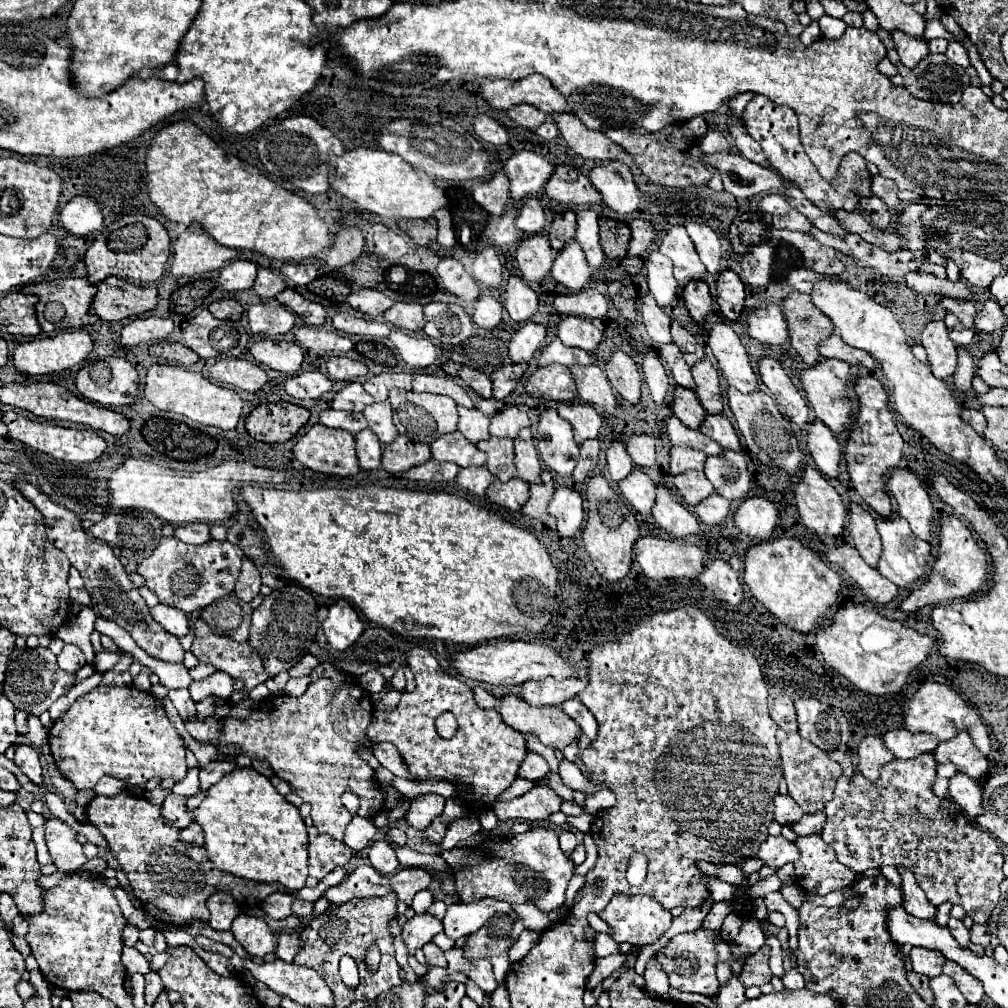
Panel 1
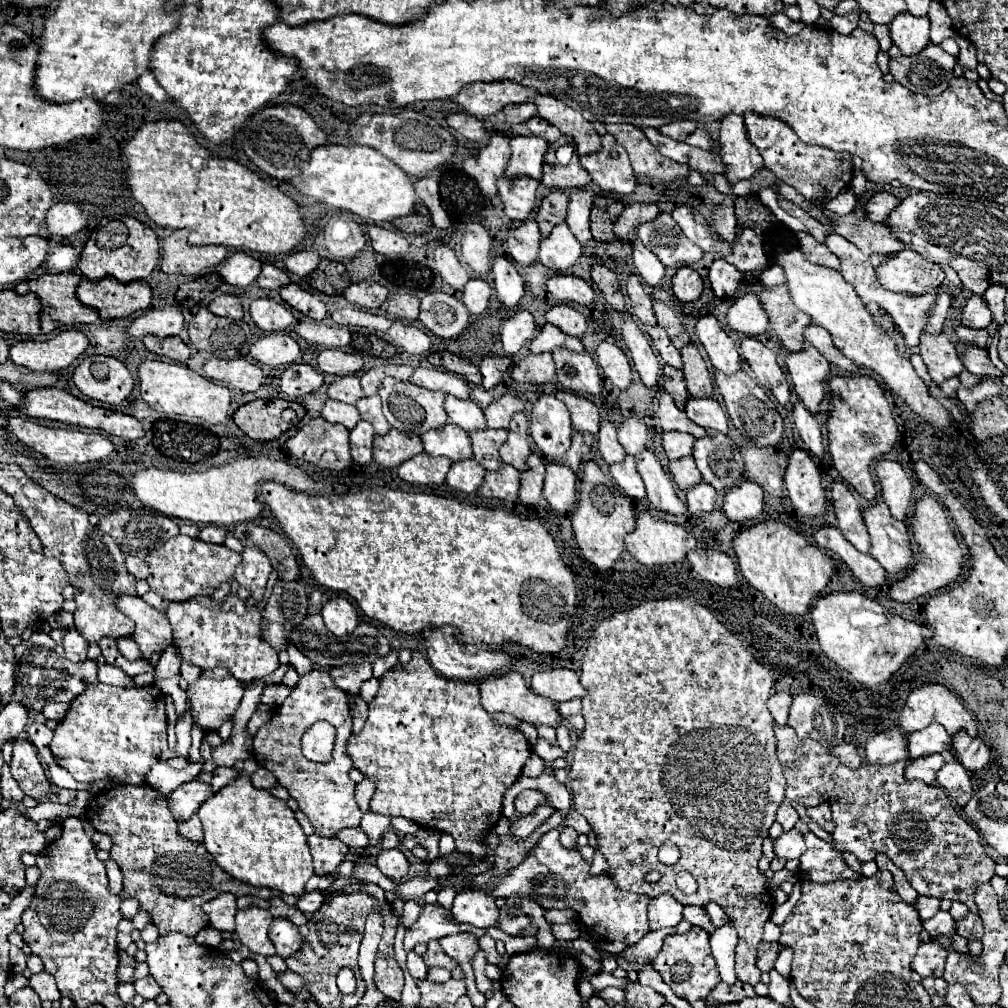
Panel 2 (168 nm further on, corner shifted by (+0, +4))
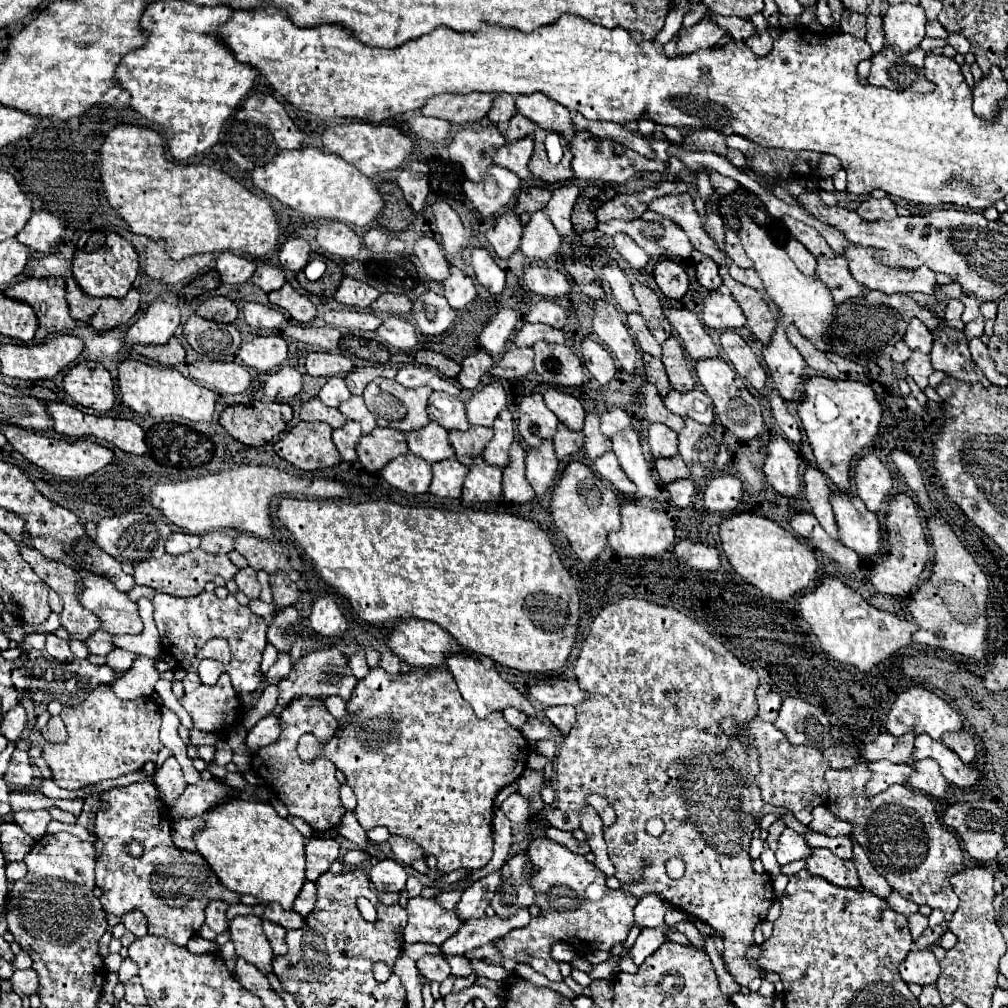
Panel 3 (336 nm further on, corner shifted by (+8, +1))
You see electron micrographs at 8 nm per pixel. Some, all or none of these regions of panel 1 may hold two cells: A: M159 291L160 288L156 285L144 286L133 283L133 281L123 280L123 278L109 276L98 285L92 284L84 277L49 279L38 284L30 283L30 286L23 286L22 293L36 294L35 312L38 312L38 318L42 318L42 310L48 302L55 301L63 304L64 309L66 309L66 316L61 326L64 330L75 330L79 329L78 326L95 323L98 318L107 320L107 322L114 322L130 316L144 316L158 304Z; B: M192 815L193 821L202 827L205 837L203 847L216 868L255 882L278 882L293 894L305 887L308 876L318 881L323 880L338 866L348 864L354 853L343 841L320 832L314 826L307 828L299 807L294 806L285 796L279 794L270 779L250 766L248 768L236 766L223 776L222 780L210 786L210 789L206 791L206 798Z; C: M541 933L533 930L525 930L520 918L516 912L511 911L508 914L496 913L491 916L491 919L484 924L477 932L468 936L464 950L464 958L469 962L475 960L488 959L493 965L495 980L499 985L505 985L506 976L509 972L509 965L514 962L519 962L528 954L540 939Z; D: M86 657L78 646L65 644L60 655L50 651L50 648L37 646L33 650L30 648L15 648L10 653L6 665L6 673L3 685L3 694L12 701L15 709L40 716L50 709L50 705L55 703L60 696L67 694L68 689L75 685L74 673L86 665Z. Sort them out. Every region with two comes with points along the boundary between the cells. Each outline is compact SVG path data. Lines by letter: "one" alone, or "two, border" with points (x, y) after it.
A: two, border (97, 285), (88, 310), (97, 318)
B: two, border (307, 828), (309, 855), (307, 868), (309, 875)
C: two, border (524, 929), (507, 950), (507, 960), (510, 963)
D: two, border (57, 657), (56, 664), (62, 670), (73, 675)

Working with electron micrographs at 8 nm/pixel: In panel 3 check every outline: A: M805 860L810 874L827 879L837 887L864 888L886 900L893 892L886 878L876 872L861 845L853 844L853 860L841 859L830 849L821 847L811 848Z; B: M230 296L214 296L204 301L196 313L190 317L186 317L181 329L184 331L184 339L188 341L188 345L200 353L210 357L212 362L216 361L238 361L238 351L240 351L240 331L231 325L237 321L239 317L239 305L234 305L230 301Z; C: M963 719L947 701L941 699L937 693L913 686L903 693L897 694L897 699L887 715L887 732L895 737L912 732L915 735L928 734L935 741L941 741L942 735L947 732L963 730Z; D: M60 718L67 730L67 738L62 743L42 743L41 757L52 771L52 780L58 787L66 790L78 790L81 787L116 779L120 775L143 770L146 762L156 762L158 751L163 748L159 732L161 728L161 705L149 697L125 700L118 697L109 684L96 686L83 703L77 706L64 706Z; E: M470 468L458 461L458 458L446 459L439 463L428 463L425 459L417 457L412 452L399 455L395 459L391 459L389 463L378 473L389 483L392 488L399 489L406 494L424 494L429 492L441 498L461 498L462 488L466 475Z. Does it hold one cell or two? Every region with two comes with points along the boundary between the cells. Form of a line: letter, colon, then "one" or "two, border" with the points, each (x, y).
A: two, border (853, 860), (857, 874), (861, 887)
B: two, border (195, 314), (199, 314), (206, 319), (229, 324)
C: one
D: one
E: two, border (432, 464), (431, 478), (429, 491)

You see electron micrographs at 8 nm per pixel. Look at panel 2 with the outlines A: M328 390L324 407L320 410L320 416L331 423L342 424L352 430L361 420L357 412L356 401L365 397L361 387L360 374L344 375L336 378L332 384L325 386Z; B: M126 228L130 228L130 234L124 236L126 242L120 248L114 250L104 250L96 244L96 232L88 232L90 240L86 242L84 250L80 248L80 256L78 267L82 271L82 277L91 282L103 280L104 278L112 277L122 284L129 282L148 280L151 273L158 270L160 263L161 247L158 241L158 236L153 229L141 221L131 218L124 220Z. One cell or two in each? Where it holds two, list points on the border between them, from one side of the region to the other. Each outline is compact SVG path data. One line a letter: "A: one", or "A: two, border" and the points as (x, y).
A: two, border (326, 398), (340, 401), (354, 405)
B: one

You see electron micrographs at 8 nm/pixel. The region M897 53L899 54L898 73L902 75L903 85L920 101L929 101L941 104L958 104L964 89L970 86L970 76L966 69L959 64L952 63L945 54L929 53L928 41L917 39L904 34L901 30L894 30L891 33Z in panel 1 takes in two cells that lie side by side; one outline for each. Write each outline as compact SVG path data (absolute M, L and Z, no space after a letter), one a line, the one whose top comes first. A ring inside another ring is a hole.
M894 30L891 33L899 60L907 68L914 68L929 53L928 41L926 39L917 39L913 36L904 34L901 30Z
M928 53L924 59L914 68L907 68L902 61L896 64L898 73L902 75L903 85L920 101L929 101L941 104L958 104L964 89L970 86L970 76L966 74L966 69L959 64L952 63L945 54Z

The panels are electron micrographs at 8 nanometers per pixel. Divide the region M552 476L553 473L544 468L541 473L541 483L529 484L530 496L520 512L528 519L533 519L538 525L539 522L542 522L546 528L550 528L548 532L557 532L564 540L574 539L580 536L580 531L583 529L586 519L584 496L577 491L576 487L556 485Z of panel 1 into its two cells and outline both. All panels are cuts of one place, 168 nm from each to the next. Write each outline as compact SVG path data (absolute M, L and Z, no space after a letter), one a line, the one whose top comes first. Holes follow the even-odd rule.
M544 468L541 473L541 483L529 484L530 496L520 511L528 519L533 519L536 524L542 522L546 528L550 528L548 532L557 531L557 521L548 512L548 503L554 497L557 487L552 476L553 473Z
M557 485L548 512L557 521L557 533L562 539L580 536L586 519L586 504L577 488Z

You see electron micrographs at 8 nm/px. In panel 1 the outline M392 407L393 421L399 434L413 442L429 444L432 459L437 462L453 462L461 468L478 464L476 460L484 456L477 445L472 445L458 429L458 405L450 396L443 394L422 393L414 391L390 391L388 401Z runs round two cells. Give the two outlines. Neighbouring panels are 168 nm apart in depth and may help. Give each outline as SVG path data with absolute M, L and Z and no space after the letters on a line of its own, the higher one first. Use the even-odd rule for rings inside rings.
M390 391L388 401L392 407L393 421L399 434L403 434L413 442L420 442L424 444L432 444L434 440L440 436L445 436L449 432L457 431L458 429L458 405L450 396L443 394L422 393L417 394L414 391Z
M459 431L449 432L434 440L430 446L432 459L437 462L453 462L461 468L478 464L476 460L484 456L477 445L472 445Z

